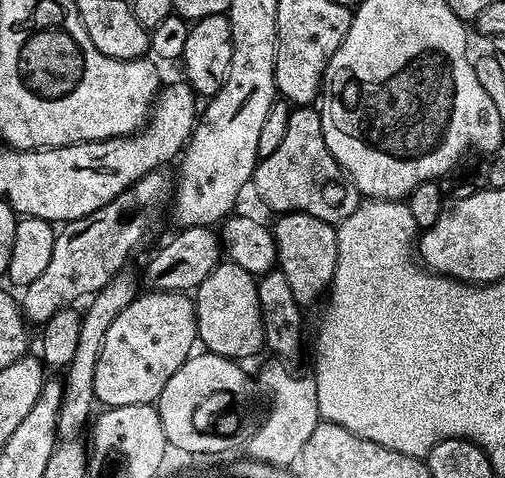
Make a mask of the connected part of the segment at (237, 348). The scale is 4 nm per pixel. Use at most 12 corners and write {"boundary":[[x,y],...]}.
{"boundary":[[222,261],[196,288],[203,350],[237,361],[265,341],[257,276]]}

